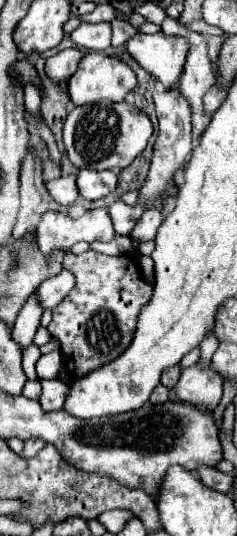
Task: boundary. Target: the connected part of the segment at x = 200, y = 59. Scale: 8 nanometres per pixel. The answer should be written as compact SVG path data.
M166 16L162 24L162 32L172 36L184 36L190 42L190 52L186 56L186 64L184 64L184 72L180 76L178 88L192 106L192 134L196 140L210 122L210 116L202 108L202 98L214 84L212 82L214 72L208 58L208 42L202 34L186 30L178 20L172 20L170 16Z

